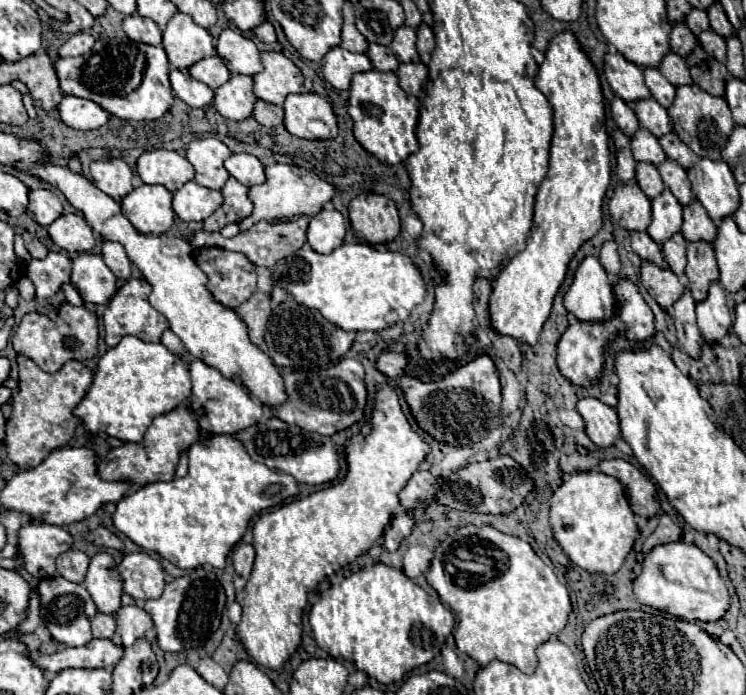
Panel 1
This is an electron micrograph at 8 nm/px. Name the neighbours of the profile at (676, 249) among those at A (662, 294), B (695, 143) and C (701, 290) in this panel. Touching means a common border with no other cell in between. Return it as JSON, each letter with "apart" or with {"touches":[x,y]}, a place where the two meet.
{"A":{"touches":[675,274]},"B":"apart","C":{"touches":[686,260]}}

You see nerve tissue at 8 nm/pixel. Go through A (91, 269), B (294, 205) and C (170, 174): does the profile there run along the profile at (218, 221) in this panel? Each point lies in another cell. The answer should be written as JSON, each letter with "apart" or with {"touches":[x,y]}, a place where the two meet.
{"A":"apart","B":{"touches":[252,206]},"C":"apart"}

